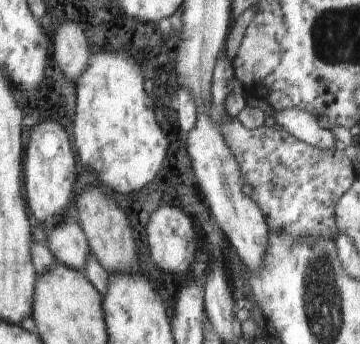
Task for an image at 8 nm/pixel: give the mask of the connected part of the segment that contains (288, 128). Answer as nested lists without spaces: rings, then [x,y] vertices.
[[[288,109],[276,113],[273,117],[276,119],[277,127],[281,127],[289,135],[303,143],[322,150],[339,147],[333,133],[323,129],[318,124],[317,118],[310,113],[298,109]]]

